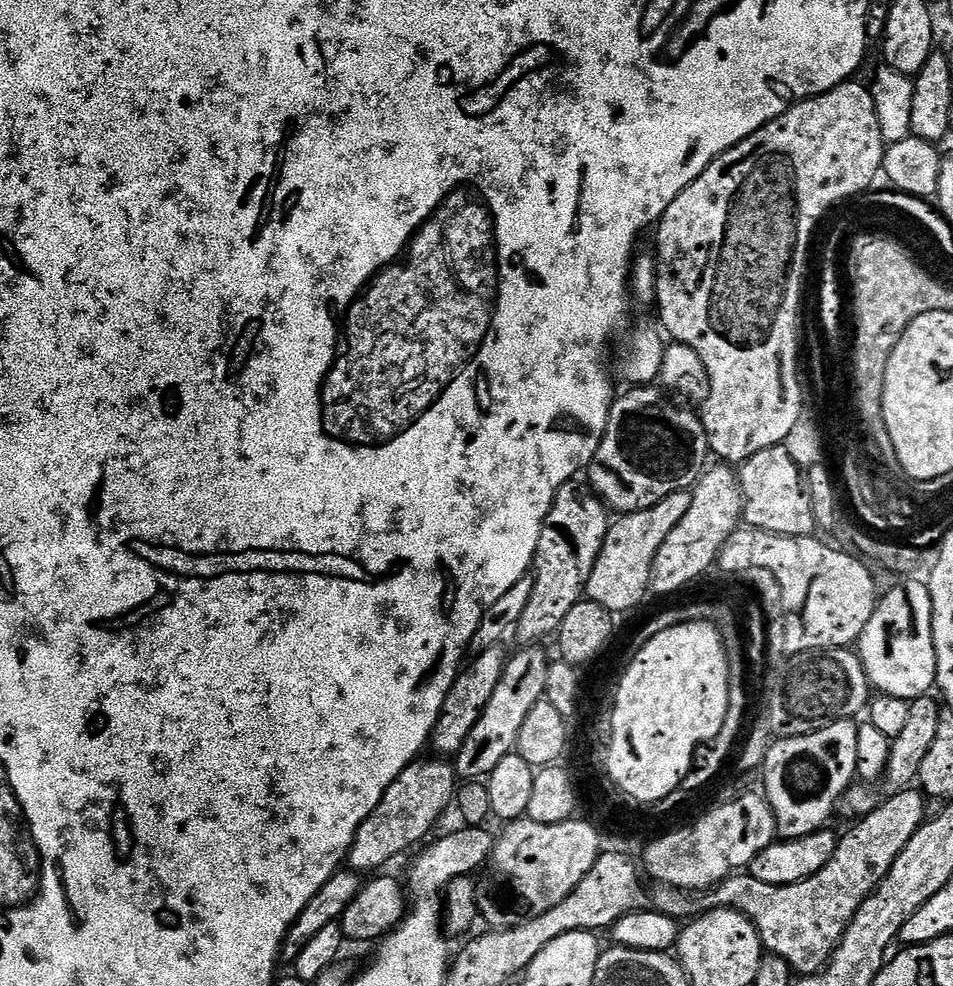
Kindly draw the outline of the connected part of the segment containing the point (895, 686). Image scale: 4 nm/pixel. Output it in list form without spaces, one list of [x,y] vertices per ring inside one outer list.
[[[908,578],[905,584],[896,584],[888,593],[879,597],[874,614],[864,628],[858,641],[860,663],[864,665],[864,673],[868,675],[869,685],[877,693],[894,698],[902,698],[909,702],[920,696],[929,695],[936,682],[936,655],[932,638],[932,603],[927,583],[920,584],[916,578]]]

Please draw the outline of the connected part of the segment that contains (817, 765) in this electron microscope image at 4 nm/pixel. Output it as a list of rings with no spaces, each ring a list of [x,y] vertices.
[[[841,718],[838,720],[833,720],[831,722],[825,723],[817,732],[804,732],[801,736],[788,736],[785,740],[778,739],[768,745],[768,752],[764,756],[764,761],[762,763],[762,773],[764,772],[764,788],[762,787],[762,795],[765,800],[768,801],[768,806],[772,811],[773,822],[776,823],[776,835],[781,840],[797,840],[803,836],[808,836],[812,832],[821,831],[825,827],[824,824],[832,816],[832,811],[835,810],[836,804],[841,803],[842,797],[849,788],[852,787],[854,781],[858,776],[858,765],[856,759],[858,758],[858,724],[857,721],[852,721],[852,718]]]

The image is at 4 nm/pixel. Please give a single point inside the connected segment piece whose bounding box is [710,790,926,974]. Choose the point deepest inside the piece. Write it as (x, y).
(802, 922)

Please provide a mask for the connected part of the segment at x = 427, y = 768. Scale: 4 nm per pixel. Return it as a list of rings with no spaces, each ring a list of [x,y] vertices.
[[[444,758],[417,759],[401,770],[398,778],[384,791],[378,806],[364,819],[356,832],[346,864],[357,874],[372,872],[395,856],[412,848],[432,828],[432,823],[453,803],[458,791],[458,777],[453,765]]]

